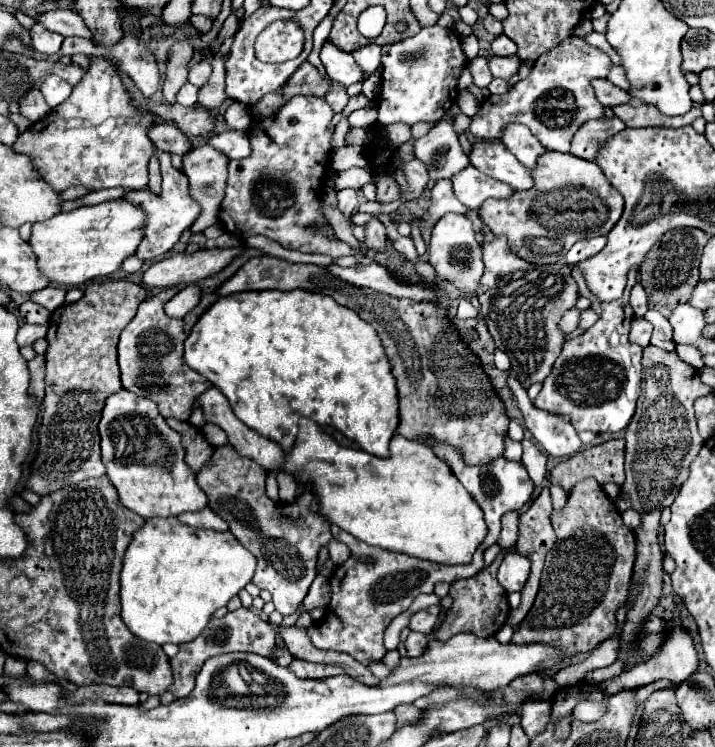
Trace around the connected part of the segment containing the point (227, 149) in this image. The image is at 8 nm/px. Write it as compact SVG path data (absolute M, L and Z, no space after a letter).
M224 131L208 139L208 145L220 149L230 159L244 159L252 151L248 145L248 135L242 131Z

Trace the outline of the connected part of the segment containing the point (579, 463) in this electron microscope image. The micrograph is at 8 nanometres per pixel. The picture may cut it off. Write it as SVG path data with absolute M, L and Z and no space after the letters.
M614 439L590 449L580 451L578 455L558 463L550 481L560 483L566 491L574 487L574 483L594 477L600 485L604 483L624 483L624 439Z

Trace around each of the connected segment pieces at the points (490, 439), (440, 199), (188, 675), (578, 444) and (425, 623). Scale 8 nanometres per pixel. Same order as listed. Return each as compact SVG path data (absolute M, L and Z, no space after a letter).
M254 257L250 259L230 281L220 287L220 295L240 293L240 291L260 291L260 289L304 289L310 293L320 293L332 297L336 303L356 311L364 321L368 321L382 339L382 345L388 353L392 373L398 381L400 393L400 427L398 433L410 441L426 443L440 441L460 449L466 465L488 465L488 461L496 461L496 457L504 457L504 437L508 433L510 417L506 415L506 405L496 395L490 377L484 373L480 359L468 349L464 339L454 329L452 321L448 319L448 311L434 303L416 303L408 299L388 297L384 293L376 293L372 289L360 289L356 285L348 285L346 281L328 273L326 267L318 265L296 265L288 263L278 257Z
M440 179L434 189L432 189L432 199L430 199L430 207L428 211L420 217L420 223L422 223L422 231L424 229L430 229L444 213L448 211L456 211L456 213L465 214L468 213L468 207L462 205L454 191L452 191L452 181L450 179Z
M240 607L238 611L226 613L222 619L212 617L212 621L208 621L208 629L204 629L204 633L200 633L200 637L196 637L196 641L180 645L178 655L170 659L172 673L174 673L174 683L168 687L168 691L174 693L176 699L188 697L188 693L194 689L194 679L196 679L200 667L210 657L216 657L216 655L222 655L222 653L234 653L234 651L248 651L248 653L264 655L264 657L270 659L274 649L276 649L276 645L274 645L272 627L266 621L262 621L254 611Z
M508 375L508 385L524 415L526 427L530 429L538 445L546 449L546 453L550 453L552 457L570 457L582 449L582 441L570 421L564 421L554 413L536 409L528 399L524 387L516 381L516 377Z
M428 607L428 609L416 611L416 613L410 617L408 629L428 635L428 633L432 633L432 629L434 629L434 625L436 625L438 615L440 615L440 607Z

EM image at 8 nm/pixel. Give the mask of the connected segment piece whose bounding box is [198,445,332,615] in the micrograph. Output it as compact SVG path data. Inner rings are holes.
M232 445L216 447L212 465L198 475L198 485L208 493L208 507L228 521L230 531L258 559L252 583L272 593L276 611L292 615L318 575L314 573L318 549L332 539L328 519L310 511L310 499L300 499L306 501L300 505L272 503L264 493L264 469L252 459L240 457Z

